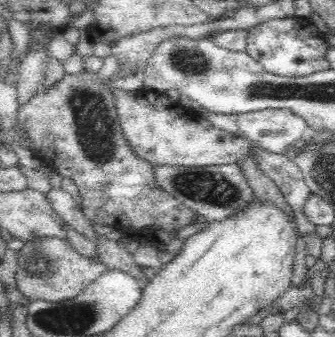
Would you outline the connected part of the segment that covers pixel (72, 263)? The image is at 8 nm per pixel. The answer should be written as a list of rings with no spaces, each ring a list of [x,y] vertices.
[[[35,237],[24,241],[16,252],[17,273],[16,288],[28,300],[44,299],[45,301],[63,301],[79,295],[90,283],[93,283],[110,267],[98,257],[80,254],[60,237]]]

